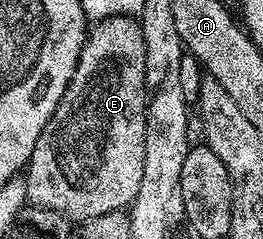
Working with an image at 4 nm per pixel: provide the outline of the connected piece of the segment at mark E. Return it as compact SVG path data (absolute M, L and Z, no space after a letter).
M134 16L109 17L92 24L83 42L83 50L79 52L77 67L73 71L71 81L63 96L63 102L55 108L49 123L45 123L43 133L33 147L33 155L27 163L25 176L27 178L27 199L32 206L52 209L63 214L75 223L95 221L108 213L114 215L126 210L135 200L137 191L141 187L141 175L145 171L145 135L147 134L147 80L145 79L145 39L143 26Z

